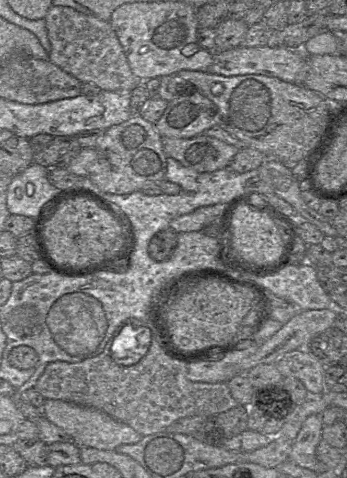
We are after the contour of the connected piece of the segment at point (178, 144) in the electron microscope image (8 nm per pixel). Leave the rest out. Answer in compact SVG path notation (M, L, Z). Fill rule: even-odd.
M206 134L192 138L162 137L162 145L167 157L200 173L228 168L239 151L236 146Z

